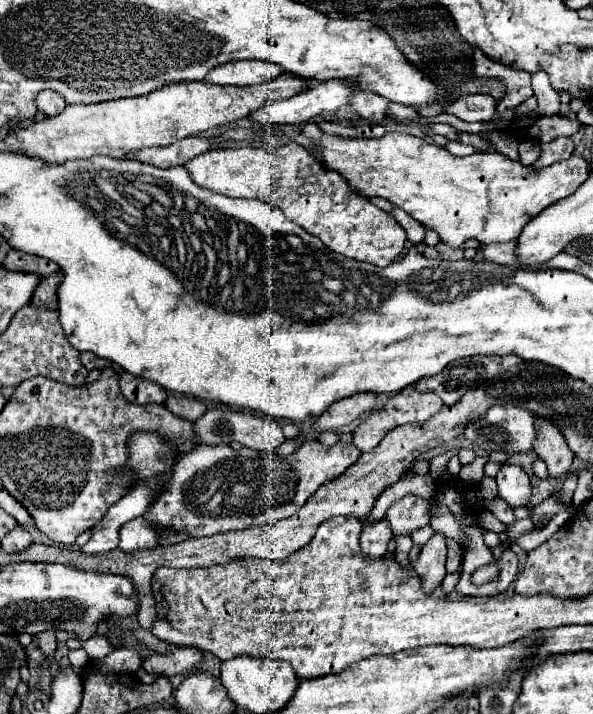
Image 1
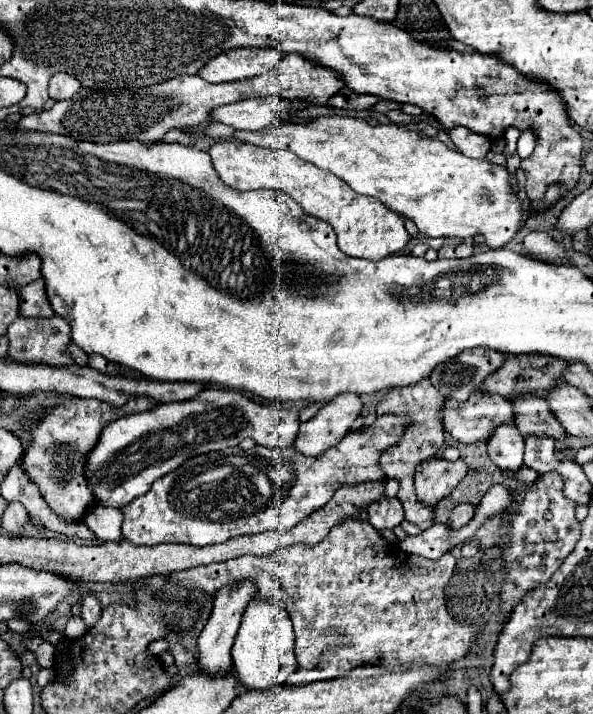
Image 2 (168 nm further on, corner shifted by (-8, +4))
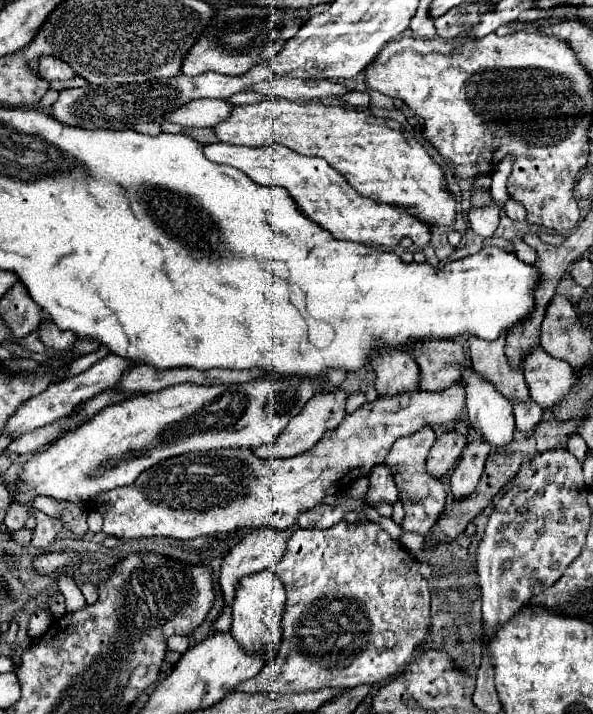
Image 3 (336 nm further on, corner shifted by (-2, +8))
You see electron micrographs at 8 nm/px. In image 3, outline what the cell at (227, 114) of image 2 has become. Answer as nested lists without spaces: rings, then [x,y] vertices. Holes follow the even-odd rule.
[[[201,98],[195,102],[187,102],[187,106],[181,106],[179,110],[171,112],[167,116],[169,122],[181,124],[185,128],[215,128],[219,122],[227,120],[231,116],[231,110],[235,106],[225,100],[211,100]]]

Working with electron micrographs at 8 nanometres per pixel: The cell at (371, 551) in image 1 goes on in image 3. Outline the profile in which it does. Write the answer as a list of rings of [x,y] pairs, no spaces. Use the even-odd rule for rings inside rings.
[[[379,464],[375,466],[375,470],[371,472],[369,476],[369,490],[367,490],[367,496],[363,500],[365,506],[373,508],[381,502],[387,502],[387,504],[395,504],[399,500],[397,496],[397,488],[395,488],[395,482],[391,478],[391,472],[385,468],[385,464]]]

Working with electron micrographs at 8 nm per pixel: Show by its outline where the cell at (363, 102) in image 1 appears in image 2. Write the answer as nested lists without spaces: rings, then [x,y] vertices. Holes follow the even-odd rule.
[[[349,88],[339,90],[333,98],[329,98],[329,108],[343,108],[343,110],[369,110],[379,98],[373,98],[369,94],[357,94]]]

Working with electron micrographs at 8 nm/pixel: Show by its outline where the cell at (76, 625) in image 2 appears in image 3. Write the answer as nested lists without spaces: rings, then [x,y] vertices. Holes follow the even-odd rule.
[[[69,576],[59,578],[57,584],[59,584],[61,594],[65,596],[65,612],[67,612],[67,614],[73,614],[73,612],[85,608],[85,598],[83,598],[81,590],[75,586],[75,582],[73,582]]]

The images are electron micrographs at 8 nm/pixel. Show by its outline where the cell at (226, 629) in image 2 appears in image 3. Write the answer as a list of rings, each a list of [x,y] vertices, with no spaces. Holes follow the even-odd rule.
[[[293,528],[277,532],[277,530],[259,530],[259,532],[247,532],[239,544],[235,544],[229,552],[229,556],[223,560],[221,564],[221,576],[219,576],[219,584],[221,584],[221,592],[225,598],[225,606],[219,614],[219,618],[213,622],[211,632],[227,632],[231,628],[231,604],[235,598],[235,586],[239,584],[241,578],[249,576],[249,574],[257,574],[265,568],[271,568],[275,562],[279,562],[279,558],[285,554],[285,540],[289,538],[289,534],[293,532]]]

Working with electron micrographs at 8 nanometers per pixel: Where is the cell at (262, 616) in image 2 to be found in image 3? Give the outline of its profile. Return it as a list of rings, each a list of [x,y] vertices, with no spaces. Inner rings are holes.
[[[261,570],[259,574],[251,574],[243,578],[237,586],[235,600],[233,600],[233,624],[231,624],[231,636],[247,654],[259,654],[263,652],[267,660],[271,660],[283,642],[283,610],[285,610],[285,586],[283,582],[271,572]]]

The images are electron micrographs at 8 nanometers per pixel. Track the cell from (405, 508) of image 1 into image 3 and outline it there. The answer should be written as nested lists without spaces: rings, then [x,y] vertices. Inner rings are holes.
[[[455,432],[441,434],[429,452],[429,458],[425,464],[427,474],[431,474],[433,478],[439,478],[439,480],[443,476],[447,476],[447,472],[453,470],[457,458],[461,456],[463,446],[465,446],[463,436],[459,436]]]

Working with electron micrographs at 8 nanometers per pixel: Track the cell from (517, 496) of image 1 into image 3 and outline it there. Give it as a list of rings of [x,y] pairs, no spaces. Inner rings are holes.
[[[471,368],[463,372],[461,382],[467,384],[467,418],[471,428],[495,450],[507,448],[513,442],[515,436],[515,418],[513,418],[513,406],[503,398],[491,384],[487,384],[485,378],[479,378]]]

